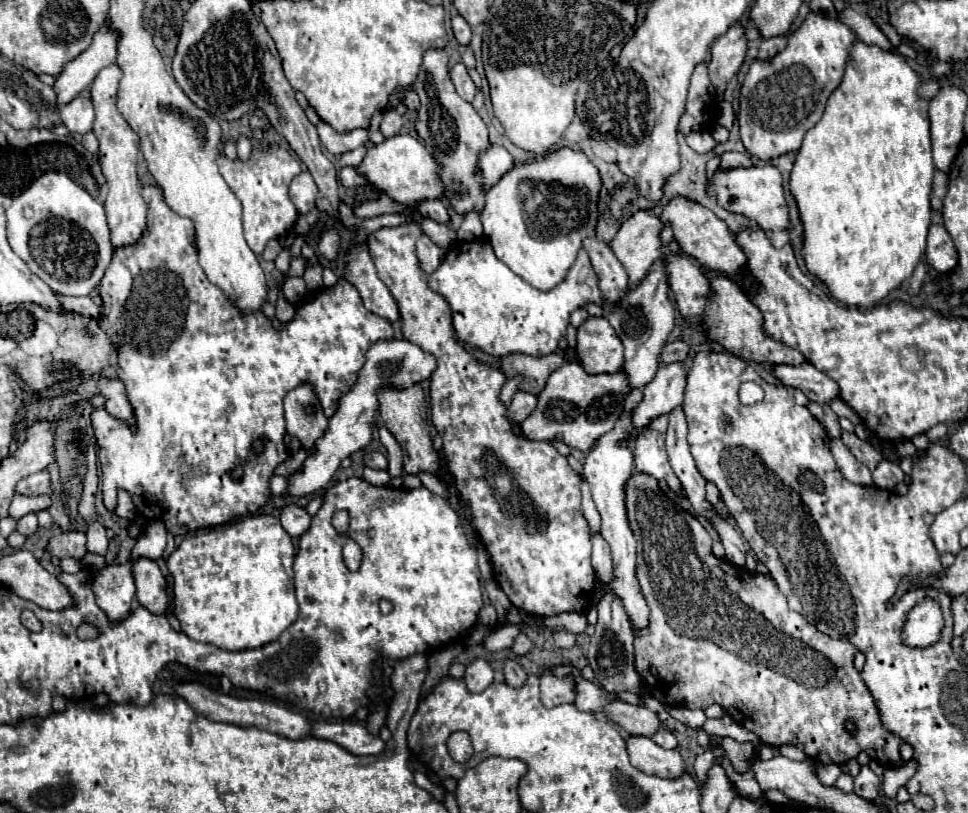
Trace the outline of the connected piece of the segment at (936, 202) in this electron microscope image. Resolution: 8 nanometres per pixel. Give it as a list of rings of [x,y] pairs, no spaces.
[[[935,169],[935,175],[933,175],[933,189],[931,189],[931,207],[941,211],[941,205],[943,205],[943,197],[947,193],[947,175],[939,169]]]

